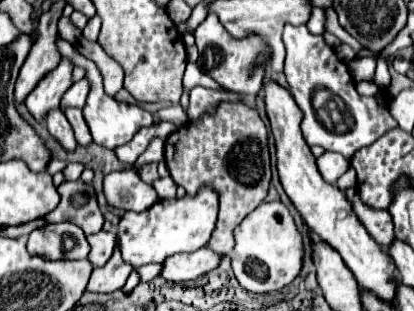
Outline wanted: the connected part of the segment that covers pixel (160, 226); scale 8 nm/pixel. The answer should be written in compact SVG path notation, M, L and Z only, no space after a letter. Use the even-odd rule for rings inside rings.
M200 188L196 196L160 200L144 212L124 212L118 224L118 244L124 262L138 268L152 262L164 262L164 258L178 252L194 252L210 240L218 214L218 194L210 188Z

